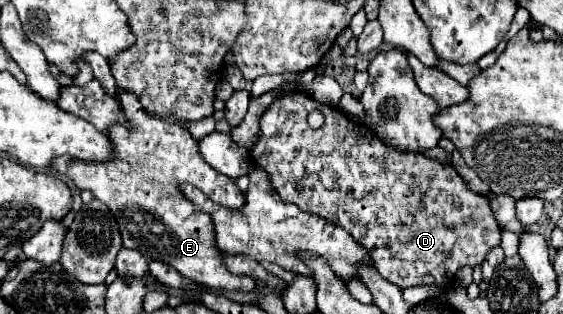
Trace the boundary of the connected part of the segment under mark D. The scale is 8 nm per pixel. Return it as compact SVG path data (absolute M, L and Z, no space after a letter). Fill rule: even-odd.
M281 91L275 97L275 101L267 107L267 111L261 117L261 137L255 143L255 147L249 151L249 157L251 157L251 161L255 165L259 165L259 167L263 167L267 171L267 175L269 175L269 179L271 179L277 195L285 203L293 203L301 211L307 211L307 213L313 213L313 215L321 215L323 219L327 219L327 221L331 221L331 223L335 223L339 227L347 227L347 231L351 231L351 235L355 235L355 239L359 239L359 243L367 247L377 273L383 279L395 283L399 289L405 289L405 287L411 287L411 285L431 285L431 283L441 285L441 287L449 287L453 283L455 273L457 273L459 267L463 267L463 265L469 265L469 267L481 265L485 261L485 255L489 253L489 249L501 245L501 227L495 221L495 215L493 215L493 211L489 207L489 199L483 197L483 195L473 193L467 187L467 183L457 175L457 171L453 169L453 165L441 165L439 161L429 159L429 157L425 157L421 153L419 155L407 155L403 151L395 151L393 147L387 147L367 125L353 123L339 109L315 101L305 91ZM315 109L325 115L325 125L321 129L311 129L307 125L307 115L311 111L315 111Z

